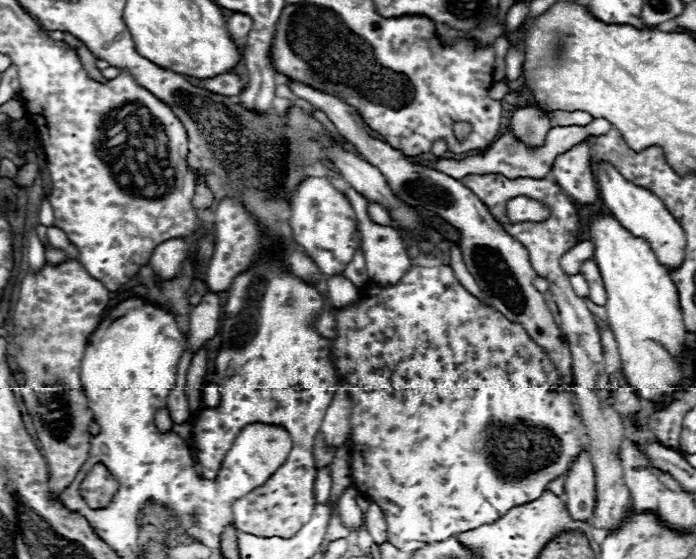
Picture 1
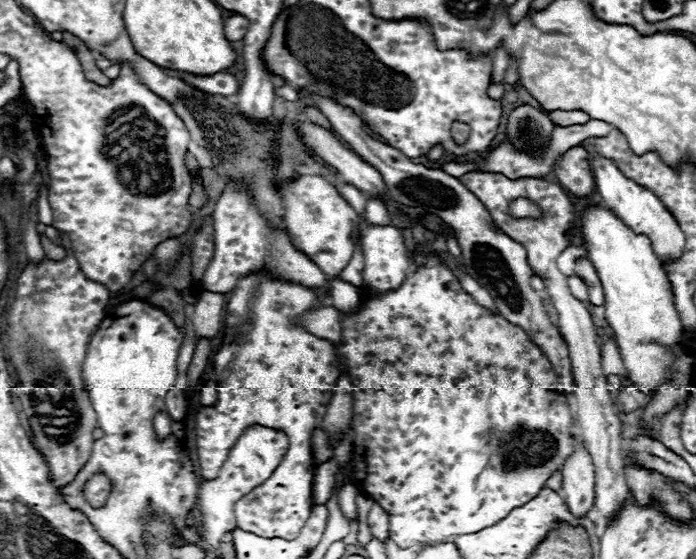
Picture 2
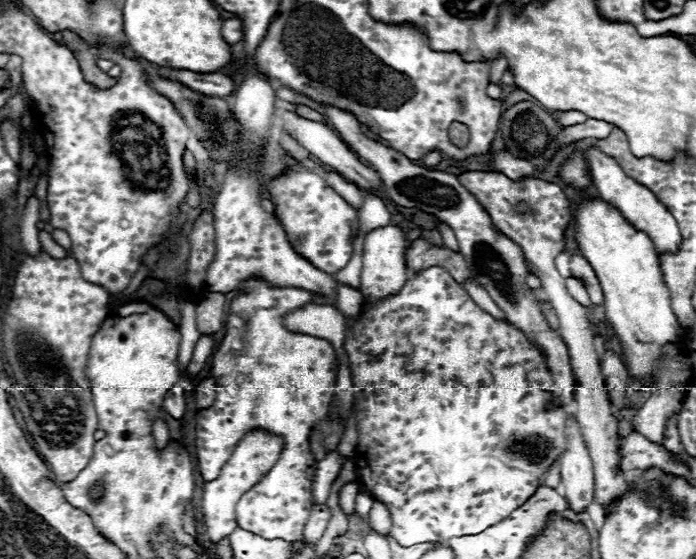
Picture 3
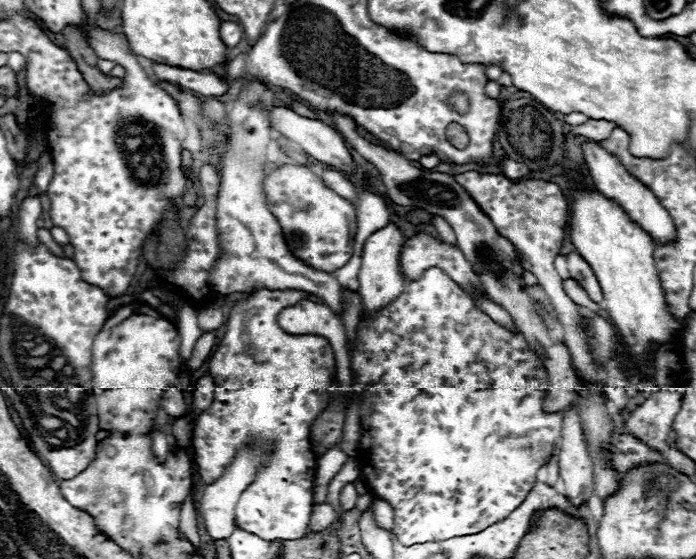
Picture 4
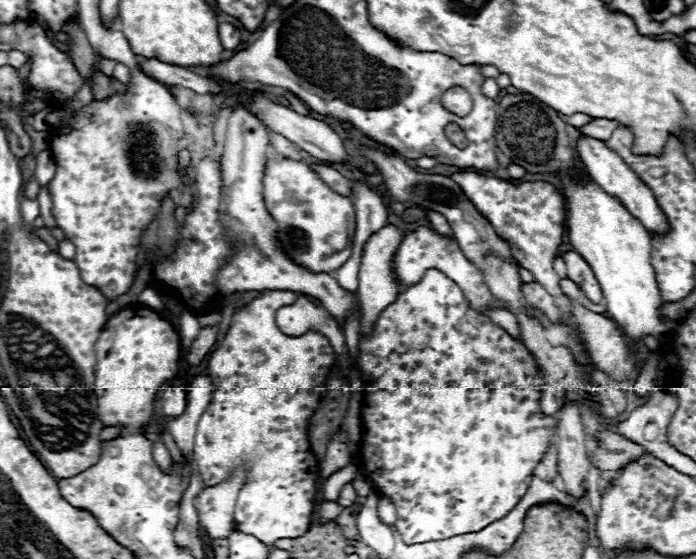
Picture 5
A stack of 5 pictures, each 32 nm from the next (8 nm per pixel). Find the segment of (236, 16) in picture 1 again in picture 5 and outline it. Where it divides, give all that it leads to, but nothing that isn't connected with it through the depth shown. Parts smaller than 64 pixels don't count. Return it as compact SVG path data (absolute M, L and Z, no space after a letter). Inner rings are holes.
M222 22L220 24L220 42L222 42L222 48L224 50L236 50L240 46L240 32L228 24L228 22Z

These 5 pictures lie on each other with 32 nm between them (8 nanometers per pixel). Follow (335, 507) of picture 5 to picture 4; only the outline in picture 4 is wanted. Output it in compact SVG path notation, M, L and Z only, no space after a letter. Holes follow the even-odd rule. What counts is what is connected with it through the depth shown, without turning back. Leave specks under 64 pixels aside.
M316 504L314 510L312 510L312 518L310 518L310 526L306 532L312 532L312 530L320 530L320 528L326 528L332 520L336 518L336 512L330 504Z

